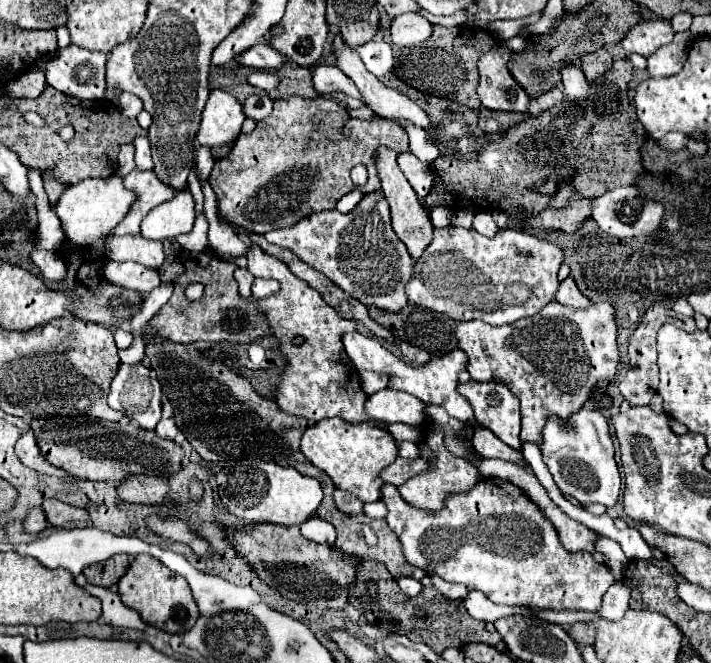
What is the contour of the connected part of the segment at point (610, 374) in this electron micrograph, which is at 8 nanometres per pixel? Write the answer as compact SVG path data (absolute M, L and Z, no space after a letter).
M556 301L548 303L542 311L532 317L524 317L512 325L492 327L482 321L458 323L456 339L460 349L468 355L468 373L476 381L496 381L504 383L518 399L522 411L522 441L540 443L540 427L544 427L544 419L548 415L560 415L560 419L568 419L572 411L578 411L590 395L590 389L600 379L614 379L618 365L618 343L616 343L616 323L614 323L614 307L610 303L596 303L586 309L564 307Z

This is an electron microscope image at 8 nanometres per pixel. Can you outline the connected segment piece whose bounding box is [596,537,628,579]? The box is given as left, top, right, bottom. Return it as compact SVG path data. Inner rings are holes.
M600 537L598 543L596 543L596 549L608 557L606 565L610 567L610 571L614 571L616 579L622 579L624 577L624 567L628 565L628 559L626 559L622 547L608 537Z

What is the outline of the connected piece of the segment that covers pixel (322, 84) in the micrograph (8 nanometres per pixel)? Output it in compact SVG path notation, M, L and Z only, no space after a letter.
M320 63L320 67L314 67L312 85L314 85L314 91L316 91L318 95L322 95L322 97L330 95L332 91L342 89L346 95L364 101L362 95L360 95L360 91L358 91L356 85L352 83L352 79L348 79L336 65L322 65L322 63Z

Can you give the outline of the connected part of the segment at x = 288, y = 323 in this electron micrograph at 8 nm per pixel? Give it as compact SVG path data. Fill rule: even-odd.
M252 245L246 257L248 269L254 277L280 281L280 291L276 295L258 301L264 307L264 315L280 341L280 349L284 349L284 355L288 359L288 365L284 367L280 385L276 389L278 407L292 415L300 415L310 423L324 417L342 417L348 423L370 421L364 411L368 397L360 387L356 367L352 367L352 361L348 355L344 355L344 345L340 343L340 335L344 335L344 331L354 331L356 323L342 319L318 291L292 275L280 259L266 255L258 245ZM296 337L304 337L304 343L296 345Z

